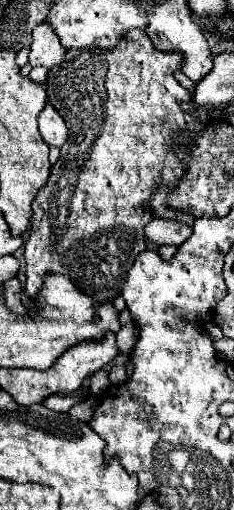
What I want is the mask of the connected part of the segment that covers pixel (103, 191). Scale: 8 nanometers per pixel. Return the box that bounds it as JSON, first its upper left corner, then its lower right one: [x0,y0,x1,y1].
[25,29,209,303]

